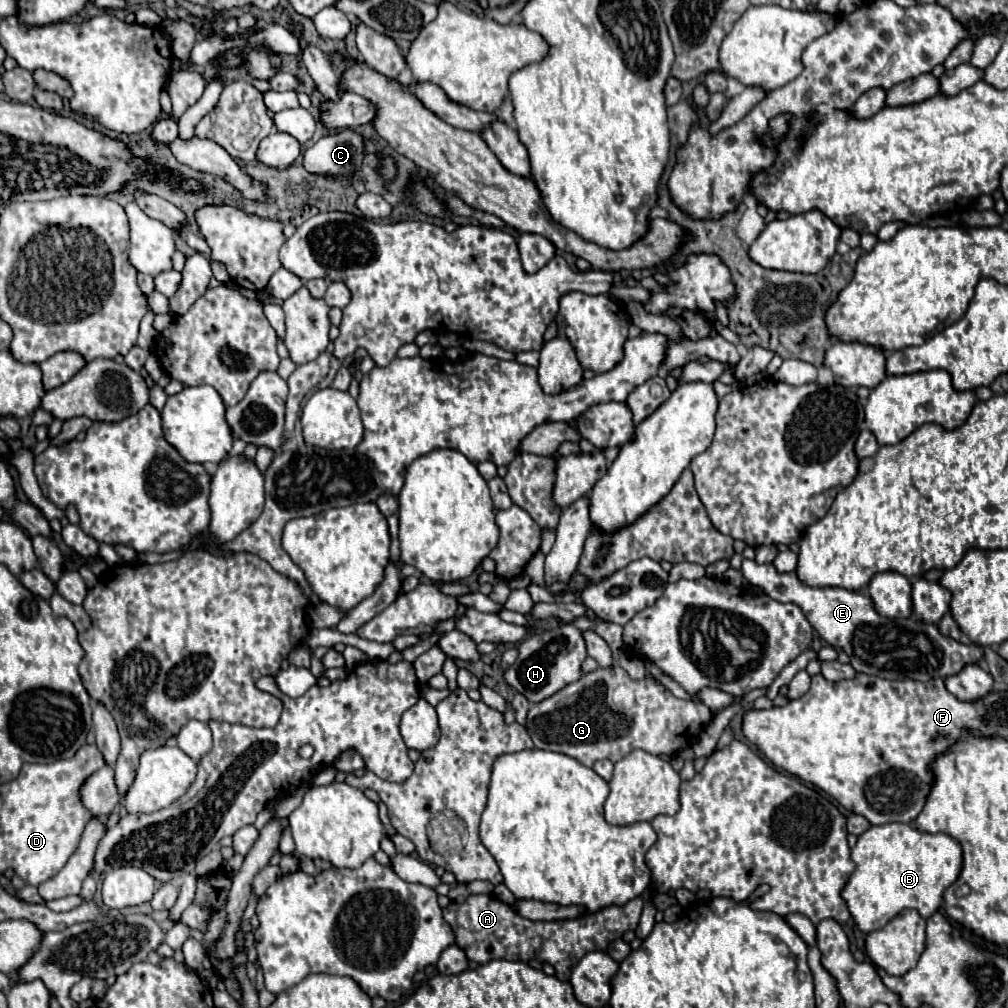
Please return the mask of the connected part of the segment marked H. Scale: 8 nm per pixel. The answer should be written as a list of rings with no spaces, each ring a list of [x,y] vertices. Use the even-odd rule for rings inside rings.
[[[562,624],[554,630],[532,634],[526,640],[518,642],[518,658],[516,662],[504,670],[504,682],[514,692],[522,694],[528,702],[538,704],[550,696],[554,696],[564,686],[582,678],[582,662],[586,658],[584,638],[578,628],[572,624]]]

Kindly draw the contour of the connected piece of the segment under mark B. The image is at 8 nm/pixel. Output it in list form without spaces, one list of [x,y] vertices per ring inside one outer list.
[[[902,822],[870,826],[858,836],[850,858],[856,868],[842,888],[842,898],[856,926],[866,934],[880,930],[906,908],[914,908],[920,916],[930,918],[940,908],[944,890],[958,878],[962,868],[962,848],[954,838],[926,834]]]

